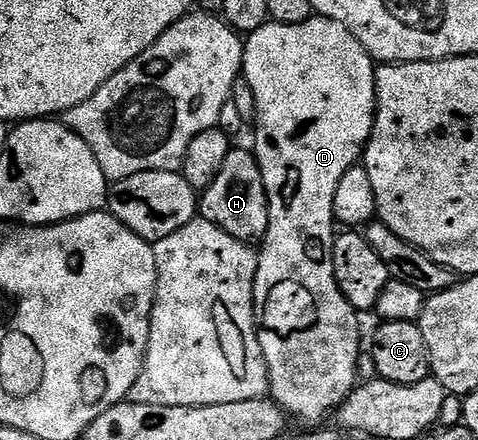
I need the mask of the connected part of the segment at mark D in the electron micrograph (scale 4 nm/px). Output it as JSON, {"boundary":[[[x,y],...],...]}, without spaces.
{"boundary":[[[313,16],[308,22],[301,24],[281,24],[268,21],[261,28],[250,31],[246,35],[243,47],[242,77],[247,79],[249,88],[253,88],[253,100],[257,100],[257,112],[253,129],[255,129],[255,146],[253,153],[261,168],[261,176],[267,193],[269,204],[269,228],[263,237],[261,249],[258,251],[259,267],[255,277],[255,321],[259,329],[259,343],[263,359],[267,365],[267,381],[270,397],[274,398],[292,419],[300,418],[309,424],[322,423],[323,417],[334,415],[340,404],[351,395],[357,385],[359,374],[359,318],[360,315],[345,300],[341,288],[337,284],[337,276],[333,268],[333,248],[337,237],[337,223],[333,212],[333,195],[337,193],[337,180],[349,172],[362,159],[363,151],[367,149],[367,141],[371,139],[375,123],[375,72],[377,66],[365,48],[341,24],[328,18]]]}

